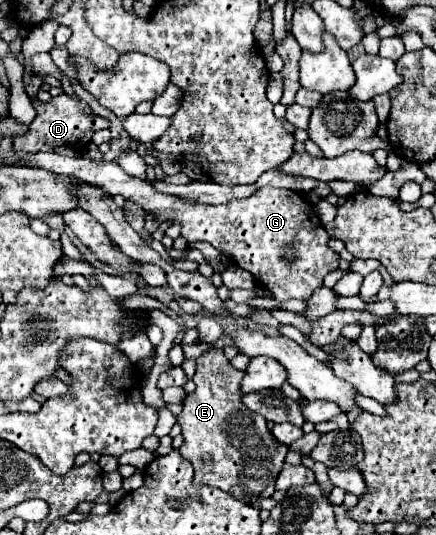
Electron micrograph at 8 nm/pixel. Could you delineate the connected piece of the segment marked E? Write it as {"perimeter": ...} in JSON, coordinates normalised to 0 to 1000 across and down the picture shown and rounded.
{"perimeter":[[[484,650],[461,662],[443,703],[452,725],[443,736],[424,740],[406,793],[415,793],[415,811],[424,819],[411,845],[443,867],[447,901],[498,908],[544,935],[576,942],[594,931],[626,927],[631,897],[654,867],[654,849],[663,837],[622,815],[603,778],[562,763],[553,748],[557,703],[562,695],[534,688],[511,654]]]}

